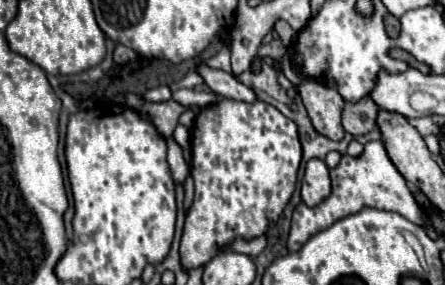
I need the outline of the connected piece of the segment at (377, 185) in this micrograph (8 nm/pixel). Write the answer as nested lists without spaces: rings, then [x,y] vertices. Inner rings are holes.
[[[369,141],[365,145],[363,155],[359,157],[349,157],[343,155],[341,163],[331,169],[331,195],[321,201],[315,207],[307,207],[305,203],[299,203],[293,211],[291,217],[291,231],[289,231],[289,241],[287,241],[287,249],[289,251],[297,251],[311,235],[327,229],[329,225],[333,225],[335,221],[353,215],[357,211],[361,211],[363,207],[373,207],[373,209],[385,209],[385,211],[395,211],[403,217],[407,217],[411,223],[423,225],[421,219],[421,209],[415,203],[403,175],[397,171],[397,167],[391,163],[387,151],[385,151],[385,143],[383,141]]]

